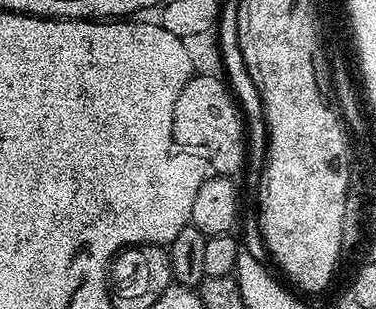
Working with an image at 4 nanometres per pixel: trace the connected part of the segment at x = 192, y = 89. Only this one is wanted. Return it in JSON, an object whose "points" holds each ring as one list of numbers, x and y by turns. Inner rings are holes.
{"points":[[196,73,181,88,173,108,173,136,178,146,199,154,208,167,219,176,239,176,248,163,248,131,235,95,222,77]]}

